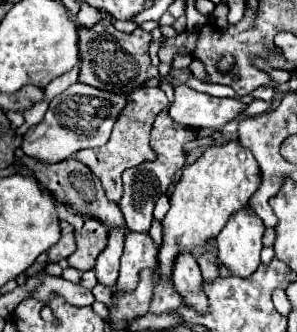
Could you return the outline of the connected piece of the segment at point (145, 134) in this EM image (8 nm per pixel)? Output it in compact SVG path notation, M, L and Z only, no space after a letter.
M140 87L136 91L132 91L130 95L130 103L124 107L122 115L118 117L118 123L114 125L112 137L106 145L102 147L94 147L94 149L82 149L76 153L76 159L82 161L84 165L88 165L92 169L92 173L96 177L100 177L102 187L106 189L106 195L118 203L118 199L122 197L122 171L128 167L136 167L142 161L154 159L154 153L150 151L150 131L152 131L152 123L156 119L156 115L168 107L168 99L164 95L164 91L160 87Z

